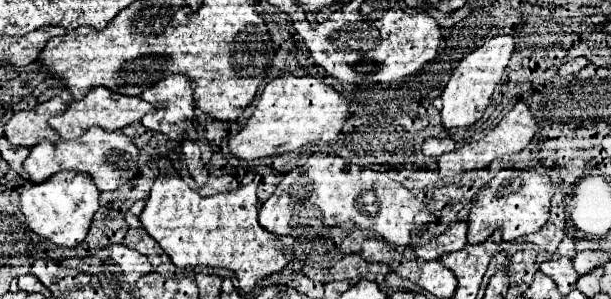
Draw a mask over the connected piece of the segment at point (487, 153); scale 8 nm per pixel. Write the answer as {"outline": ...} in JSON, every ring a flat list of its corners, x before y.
{"outline":[[518,101,510,113,506,113,506,117,490,131,492,135,488,135,486,139,482,141,474,141,474,143,464,143,460,149,452,151,452,153,444,153,442,157,438,157,438,171,444,175,444,177,454,177,462,171,468,171,468,169,484,169,488,167,494,159,506,155,506,153,514,153,514,151,522,151,530,141,532,137,536,135,538,131,538,123,536,119,532,117,530,109]]}

